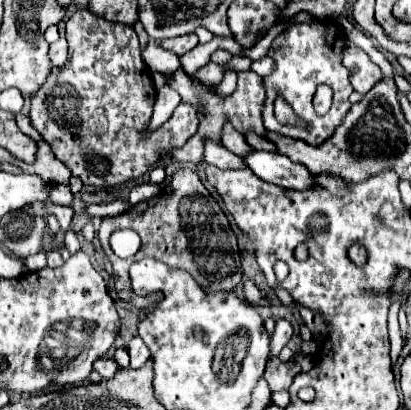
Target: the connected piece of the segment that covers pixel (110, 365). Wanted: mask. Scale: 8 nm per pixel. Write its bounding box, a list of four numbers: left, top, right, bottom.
[94,356,120,378]

